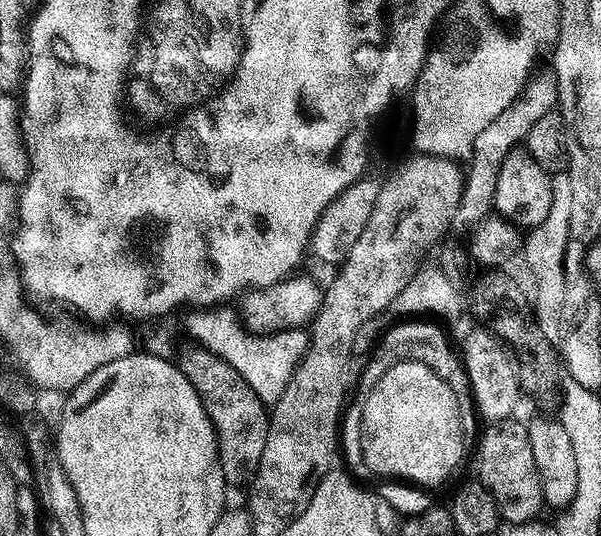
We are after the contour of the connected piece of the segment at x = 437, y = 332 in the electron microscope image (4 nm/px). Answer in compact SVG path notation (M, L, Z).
M404 319L399 323L393 324L384 333L370 356L363 362L365 363L364 370L361 373L359 370L358 380L354 385L354 396L347 402L343 411L342 424L339 426L342 457L348 460L349 466L347 465L347 468L360 479L364 479L366 475L369 476L370 473L367 463L364 462L364 452L362 451L362 411L364 404L370 391L374 391L374 387L378 387L378 379L382 379L382 375L386 375L386 371L390 371L390 367L394 367L398 363L423 361L426 367L430 367L430 371L434 371L434 375L438 375L438 379L442 379L454 391L456 411L459 414L465 438L475 438L478 433L478 428L476 429L478 410L476 401L472 397L472 384L468 378L461 354L458 352L452 337L446 332L445 326L432 319Z

